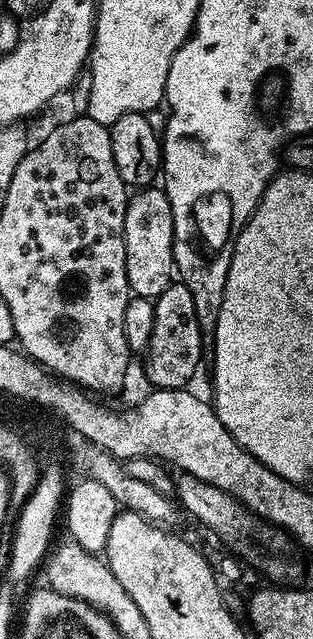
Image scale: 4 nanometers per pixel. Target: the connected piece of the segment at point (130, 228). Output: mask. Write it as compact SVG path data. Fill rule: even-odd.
M142 188L129 195L124 216L126 275L130 292L136 298L159 298L175 277L174 221L172 204L161 188Z

